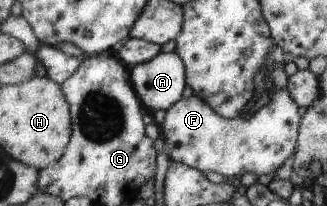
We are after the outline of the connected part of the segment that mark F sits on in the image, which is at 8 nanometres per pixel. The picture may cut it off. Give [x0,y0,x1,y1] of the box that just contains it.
[160,62,302,176]

